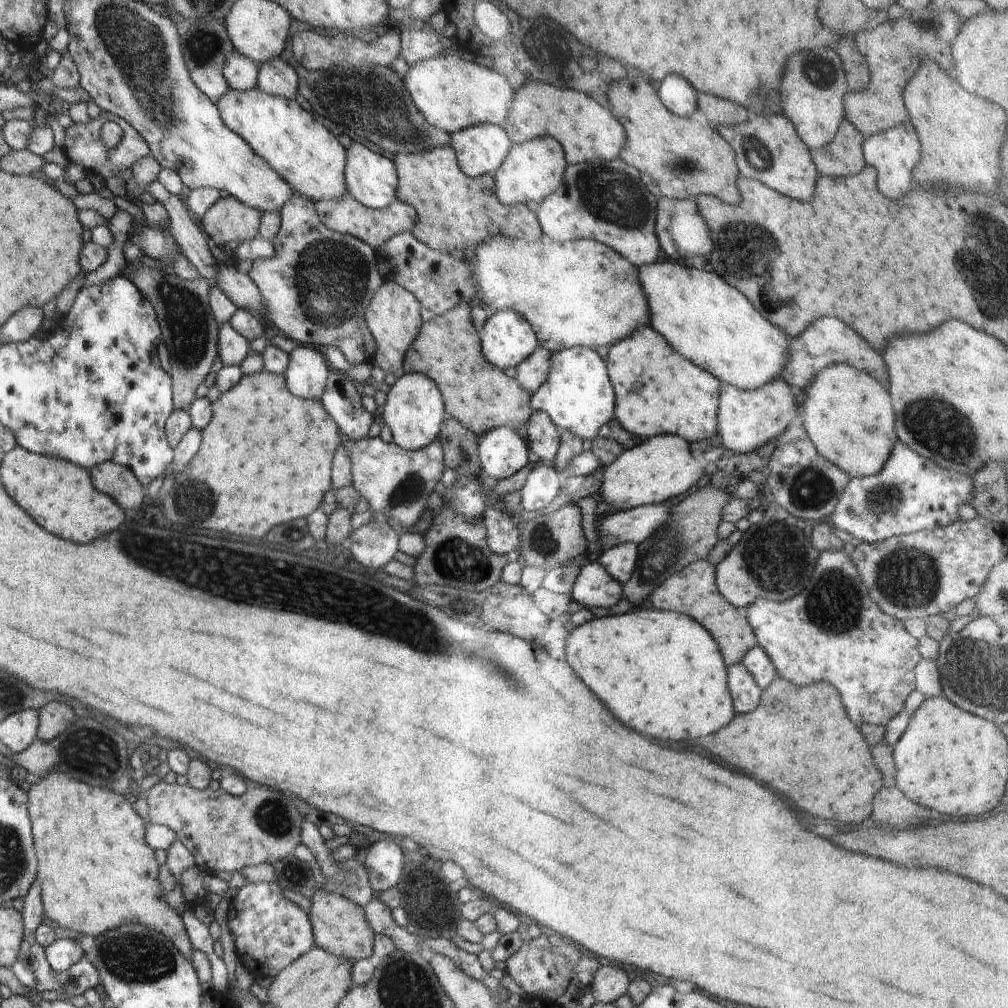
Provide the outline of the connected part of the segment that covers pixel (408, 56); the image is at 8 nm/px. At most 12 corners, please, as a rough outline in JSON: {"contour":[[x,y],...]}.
{"contour":[[401,30],[399,55],[409,64],[441,53],[434,30]]}

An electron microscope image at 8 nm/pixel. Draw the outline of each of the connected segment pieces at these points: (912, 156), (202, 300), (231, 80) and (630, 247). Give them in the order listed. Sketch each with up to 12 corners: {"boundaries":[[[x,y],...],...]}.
{"boundaries":[[[908,120],[866,137],[866,165],[878,190],[898,198],[908,190],[921,144]],[[123,270],[154,307],[187,411],[218,356],[212,283]],[[236,50],[225,59],[230,87],[257,86],[259,67]],[[622,160],[568,166],[536,214],[630,264],[660,254],[657,200]]]}

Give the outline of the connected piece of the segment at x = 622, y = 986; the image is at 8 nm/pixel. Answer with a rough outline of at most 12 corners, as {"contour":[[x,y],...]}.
{"contour":[[601,964],[589,986],[596,1003],[627,994],[623,968]]}

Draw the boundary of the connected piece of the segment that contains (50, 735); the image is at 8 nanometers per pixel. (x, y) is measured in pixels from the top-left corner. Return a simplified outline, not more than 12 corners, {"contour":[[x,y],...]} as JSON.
{"contour":[[50,702],[39,711],[37,738],[50,742],[70,726],[70,706]]}

